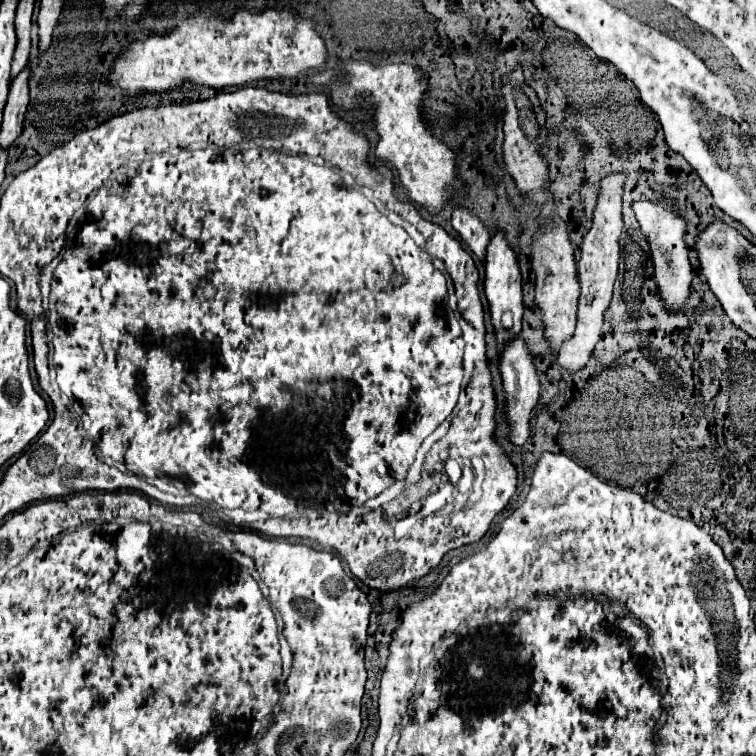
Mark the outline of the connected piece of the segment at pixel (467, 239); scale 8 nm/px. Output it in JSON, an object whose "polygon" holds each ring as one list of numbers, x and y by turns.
{"polygon":[[454,208,452,212,452,226,460,234,462,242,480,258,484,260,484,250,490,240,490,232,480,222,476,214,472,214,468,208]]}

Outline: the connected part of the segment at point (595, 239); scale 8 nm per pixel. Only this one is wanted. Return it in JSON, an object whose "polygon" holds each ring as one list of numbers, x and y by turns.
{"polygon":[[610,174,602,180,602,194,598,198,598,206,594,212,592,228,586,234,580,250,582,258,578,262,582,292,580,292,580,306,578,306,578,322,574,334,562,344,556,360,562,370,578,372,582,370,594,354,594,346,598,344,604,328,604,312,612,300,612,288,618,276,618,260,620,260,620,232,622,232,622,184,624,174]]}

